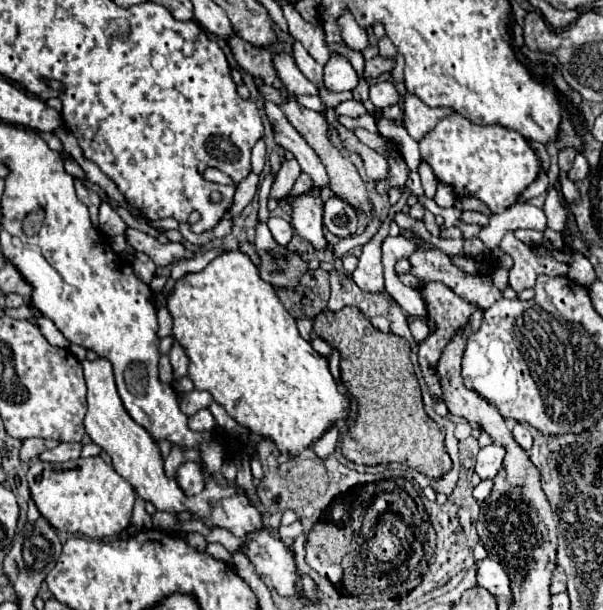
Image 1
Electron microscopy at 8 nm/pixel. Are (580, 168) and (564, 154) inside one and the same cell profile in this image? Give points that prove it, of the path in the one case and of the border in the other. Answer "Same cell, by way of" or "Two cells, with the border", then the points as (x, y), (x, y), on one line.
Two cells, with the border (568, 172), (569, 169), (571, 169), (571, 165), (573, 165), (573, 161), (575, 160), (575, 157), (578, 155), (578, 152)

